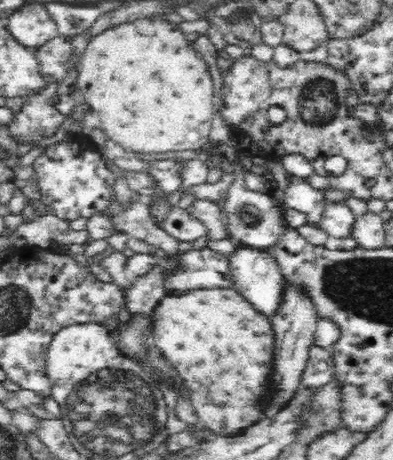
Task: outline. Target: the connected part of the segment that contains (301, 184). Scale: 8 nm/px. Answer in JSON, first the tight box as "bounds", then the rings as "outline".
{"bounds":[278,177,328,225],"outline":[[[291,177],[289,187],[278,198],[283,208],[293,208],[306,213],[307,224],[318,225],[328,204],[322,189],[315,189],[304,178]]]}

